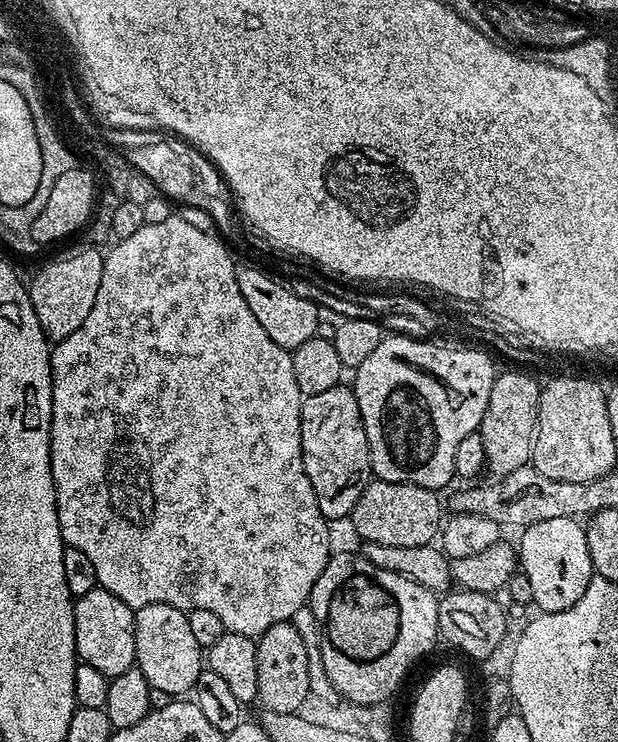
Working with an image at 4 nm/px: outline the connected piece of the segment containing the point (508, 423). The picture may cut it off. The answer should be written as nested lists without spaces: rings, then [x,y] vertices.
[[[524,370],[501,371],[490,390],[490,402],[486,402],[486,414],[478,429],[482,438],[485,469],[499,478],[525,467],[532,458],[532,443],[536,437],[536,415],[540,409],[541,381],[527,376]]]

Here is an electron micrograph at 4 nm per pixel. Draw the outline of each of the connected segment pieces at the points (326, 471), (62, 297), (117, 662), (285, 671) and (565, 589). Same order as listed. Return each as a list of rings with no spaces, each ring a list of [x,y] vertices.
[[[335,384],[322,394],[303,397],[300,406],[302,422],[302,454],[306,466],[306,478],[314,486],[314,498],[318,498],[318,510],[330,522],[351,517],[354,506],[365,484],[372,476],[372,459],[366,442],[366,430],[362,414],[358,410],[358,398],[351,387]]]
[[[85,247],[85,252],[77,256],[64,256],[61,260],[52,260],[27,285],[28,297],[32,303],[34,314],[38,314],[38,322],[49,341],[64,340],[82,322],[86,322],[94,298],[98,294],[98,285],[102,282],[102,266],[105,253],[99,247]]]
[[[92,586],[89,592],[79,593],[72,609],[74,642],[79,663],[94,666],[106,677],[126,674],[136,663],[136,613],[122,598],[114,598],[105,588]]]
[[[292,622],[275,624],[256,640],[256,653],[258,654],[258,694],[256,700],[261,709],[269,708],[278,714],[290,714],[298,710],[298,706],[305,700],[307,691],[310,690],[310,678],[313,675],[308,669],[308,648],[304,645],[304,636],[294,625],[295,623]]]
[[[546,518],[546,522],[534,522],[530,527],[523,529],[519,536],[518,568],[526,574],[526,578],[530,578],[532,602],[536,603],[542,612],[570,610],[570,606],[574,606],[574,602],[578,602],[578,598],[586,594],[586,586],[590,586],[594,575],[585,525],[579,519]]]

